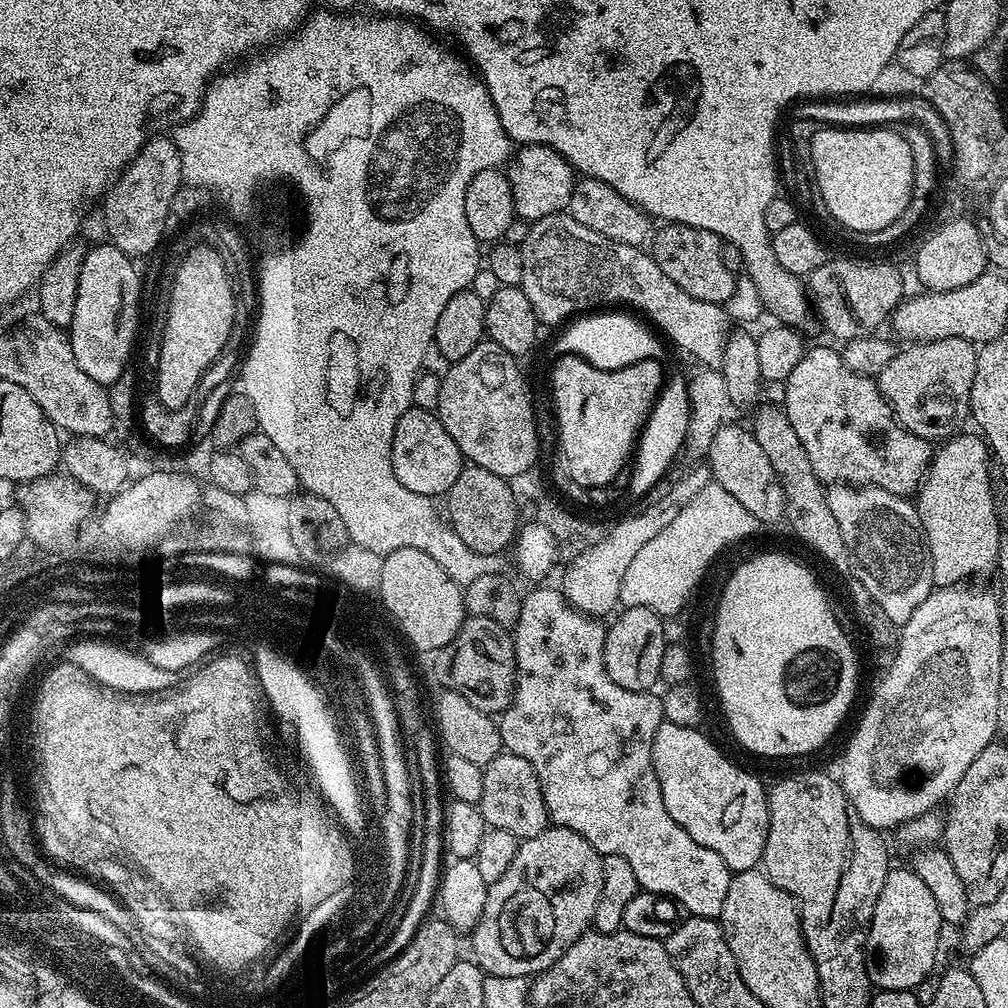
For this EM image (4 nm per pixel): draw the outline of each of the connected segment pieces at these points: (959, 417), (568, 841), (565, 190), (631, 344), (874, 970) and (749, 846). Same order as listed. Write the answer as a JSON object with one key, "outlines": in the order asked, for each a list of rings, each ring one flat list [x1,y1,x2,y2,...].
{"outlines":[[[942,338,927,340,924,344,913,343,897,351,895,358,885,366,878,377,880,394,892,407,892,415,903,428,910,430,915,436,921,436,929,442,940,442,953,434,959,433,960,428,970,416,972,406,972,387,976,373,977,345,971,340,962,338]],[[545,826,540,833,528,839,521,839,515,845,514,851,518,854,518,860,524,860,528,864,528,874,532,872,548,872,548,878,570,878,570,882,562,882,566,892,566,906,570,906,570,922,558,922,552,924,554,940,571,942,581,935,584,923,591,921,596,915,596,903,600,897,600,887,604,881,604,871,600,865,602,856,595,848,590,846,586,838,579,836,574,830,559,826]],[[525,144,517,147,514,155,507,161,506,171,517,217,529,222,565,211,570,202,570,194,578,183,577,173,566,157,545,144]],[[610,313,588,314,573,321,574,324,555,342,556,354,580,356,598,369,627,368,639,361,653,359,657,355,658,346,639,319,636,321,622,314]],[[893,867,889,871,886,882,882,886,882,894,874,906,872,925,868,931,868,948,876,951,880,961,873,963,870,968,870,980,877,989,886,990,914,990,928,976,933,975,932,967,936,964,936,947,940,944,940,928,942,921,938,902,934,902,934,894,930,894,930,886,918,878,918,874,911,867]],[[661,722,652,733,652,769,660,783,660,794,664,809,706,850,714,850,722,862,733,873,756,868,763,861,764,847,768,837,768,792,766,784,752,772,739,768,732,760,727,760,706,737,699,727,687,728]]]}

